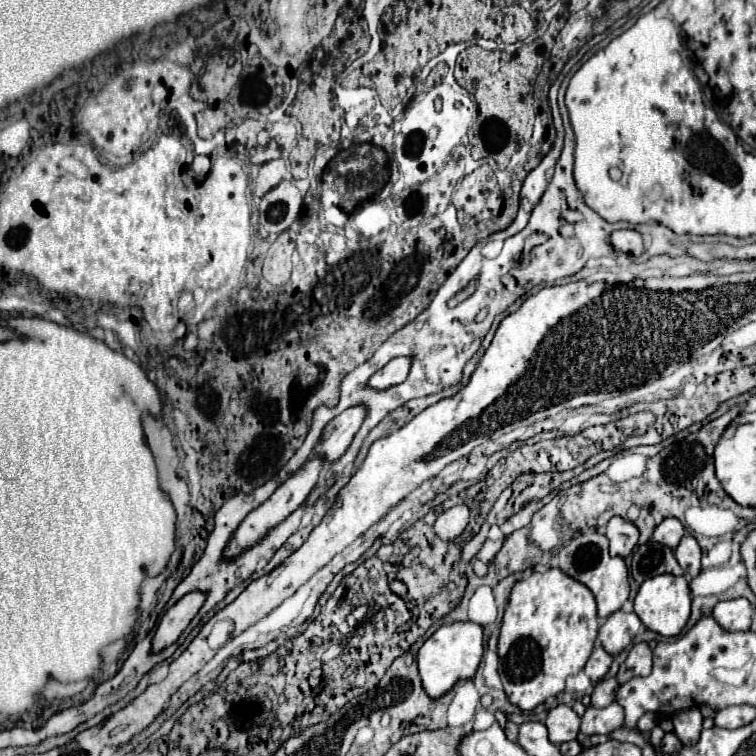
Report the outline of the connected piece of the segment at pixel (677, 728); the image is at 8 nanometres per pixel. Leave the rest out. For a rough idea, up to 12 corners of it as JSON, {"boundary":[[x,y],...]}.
{"boundary":[[690,708],[672,718],[674,734],[694,746],[702,732],[702,714]]}

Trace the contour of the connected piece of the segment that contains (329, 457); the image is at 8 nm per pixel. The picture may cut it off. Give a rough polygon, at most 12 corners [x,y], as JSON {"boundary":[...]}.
{"boundary":[[354,406],[326,424],[314,456],[336,462],[350,446],[364,416]]}

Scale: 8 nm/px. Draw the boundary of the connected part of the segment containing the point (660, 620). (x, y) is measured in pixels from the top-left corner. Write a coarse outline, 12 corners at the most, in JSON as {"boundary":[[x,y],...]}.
{"boundary":[[660,574],[634,612],[648,630],[678,636],[690,618],[688,580]]}

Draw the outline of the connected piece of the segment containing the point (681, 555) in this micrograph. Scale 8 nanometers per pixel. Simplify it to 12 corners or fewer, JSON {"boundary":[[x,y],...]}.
{"boundary":[[686,534],[674,550],[684,576],[698,576],[702,550]]}

